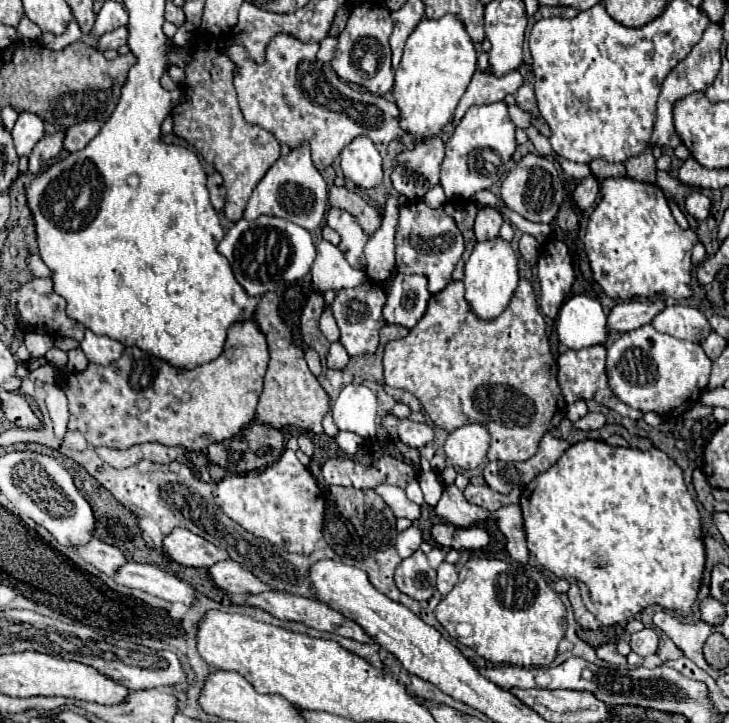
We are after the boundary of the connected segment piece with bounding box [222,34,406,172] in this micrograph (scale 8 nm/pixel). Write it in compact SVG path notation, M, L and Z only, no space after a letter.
M278 34L268 42L264 62L260 64L248 56L242 44L228 44L222 52L238 68L234 86L246 122L272 132L278 142L290 148L308 140L312 146L312 162L322 172L352 138L366 134L374 144L388 144L394 138L402 138L406 130L400 126L400 114L394 102L350 88L332 68L324 68L316 58L318 48L320 44L316 42L302 42L290 34Z

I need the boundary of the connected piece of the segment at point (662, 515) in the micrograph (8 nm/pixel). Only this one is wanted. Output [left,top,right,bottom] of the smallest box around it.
[520,440,706,626]

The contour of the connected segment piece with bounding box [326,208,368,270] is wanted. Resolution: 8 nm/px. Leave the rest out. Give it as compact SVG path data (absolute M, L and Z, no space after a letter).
M330 208L326 214L326 222L332 230L336 230L342 238L340 242L340 252L348 260L352 268L364 270L366 268L366 258L364 258L364 246L368 242L368 234L358 226L358 218L354 214L340 210L340 208Z

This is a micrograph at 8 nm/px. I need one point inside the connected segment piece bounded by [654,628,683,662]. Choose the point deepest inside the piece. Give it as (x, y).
(667, 650)

